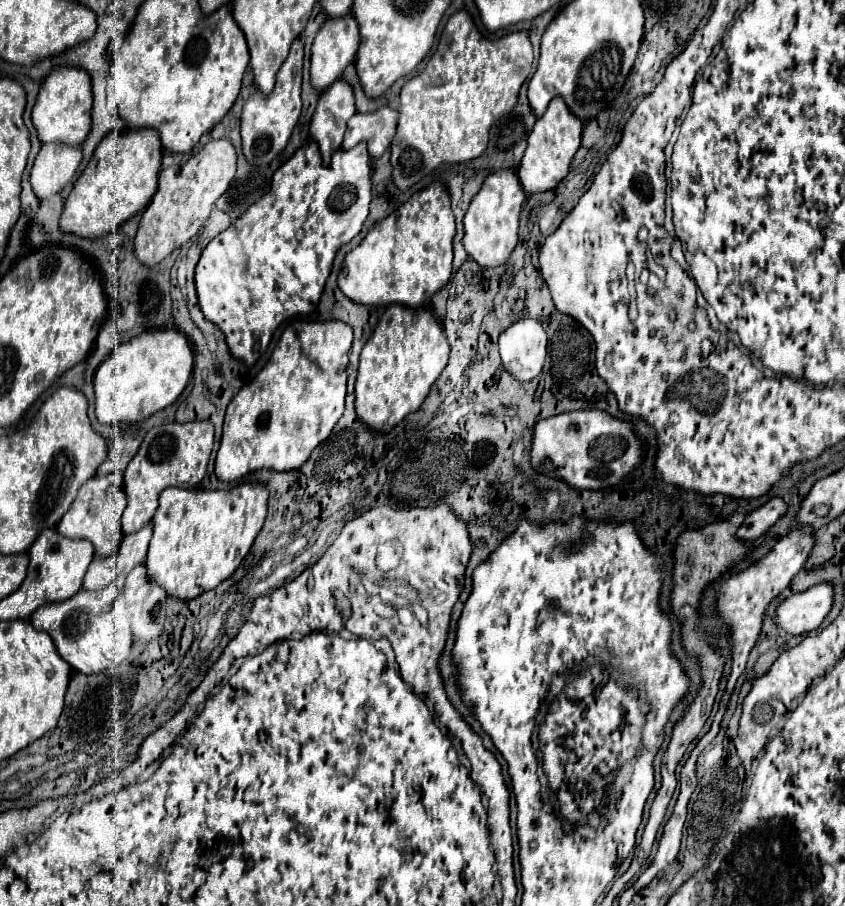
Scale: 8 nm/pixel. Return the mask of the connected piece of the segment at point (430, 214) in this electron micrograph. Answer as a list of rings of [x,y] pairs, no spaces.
[[[432,182],[412,194],[410,200],[390,216],[376,222],[366,238],[346,254],[338,274],[338,286],[350,300],[366,306],[426,306],[434,292],[450,280],[454,234],[448,190],[442,182]]]

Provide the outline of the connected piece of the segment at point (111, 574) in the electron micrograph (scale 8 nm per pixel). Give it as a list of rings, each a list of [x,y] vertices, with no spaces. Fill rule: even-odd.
[[[146,524],[142,530],[124,536],[122,546],[116,556],[112,558],[94,558],[86,576],[84,576],[84,590],[96,590],[106,584],[115,585],[119,592],[124,587],[124,580],[128,572],[142,564],[146,558],[148,542],[152,538],[152,524]]]

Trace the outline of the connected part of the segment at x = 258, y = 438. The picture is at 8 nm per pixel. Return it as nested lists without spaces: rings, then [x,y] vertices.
[[[294,320],[282,332],[268,364],[246,384],[228,404],[224,434],[216,454],[216,476],[222,482],[238,480],[254,470],[294,470],[300,468],[312,450],[324,442],[344,412],[346,366],[352,346],[352,328],[338,320]]]

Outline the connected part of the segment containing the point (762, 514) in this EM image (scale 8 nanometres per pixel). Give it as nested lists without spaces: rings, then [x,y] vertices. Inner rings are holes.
[[[770,498],[764,506],[760,506],[758,510],[750,512],[744,518],[736,536],[742,542],[752,542],[752,540],[760,538],[784,512],[786,512],[786,502],[782,498]]]

